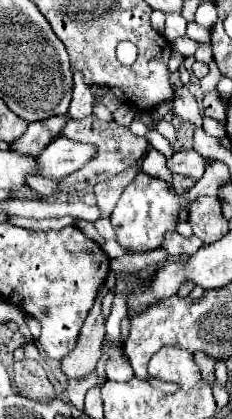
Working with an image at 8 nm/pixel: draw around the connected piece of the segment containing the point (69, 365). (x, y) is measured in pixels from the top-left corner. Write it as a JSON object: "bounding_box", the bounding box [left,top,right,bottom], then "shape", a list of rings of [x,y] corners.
{"bounding_box":[60,299,106,379],"shape":[[[96,299],[94,309],[84,321],[76,347],[60,363],[60,369],[66,373],[68,379],[82,379],[96,369],[96,363],[102,357],[102,341],[106,335],[104,321],[106,319],[102,317],[102,301]]]}

